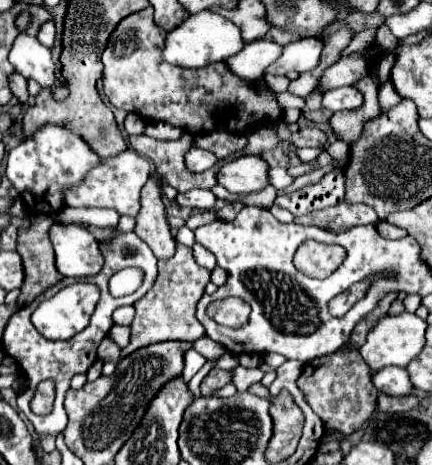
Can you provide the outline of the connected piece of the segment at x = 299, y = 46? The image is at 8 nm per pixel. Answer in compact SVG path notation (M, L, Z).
M305 38L305 40L299 40L299 42L291 42L285 46L281 58L269 66L267 74L287 74L291 70L295 72L309 72L309 70L315 70L321 62L321 54L323 54L323 40L321 38Z

